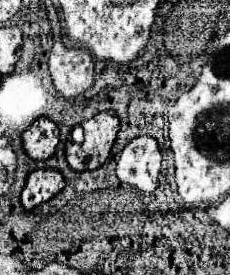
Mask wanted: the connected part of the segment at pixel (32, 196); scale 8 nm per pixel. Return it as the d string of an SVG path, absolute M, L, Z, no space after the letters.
M33 170L23 186L21 192L21 206L25 210L31 210L35 206L39 206L41 202L47 202L49 198L53 198L59 190L63 190L65 182L63 176L57 170Z

